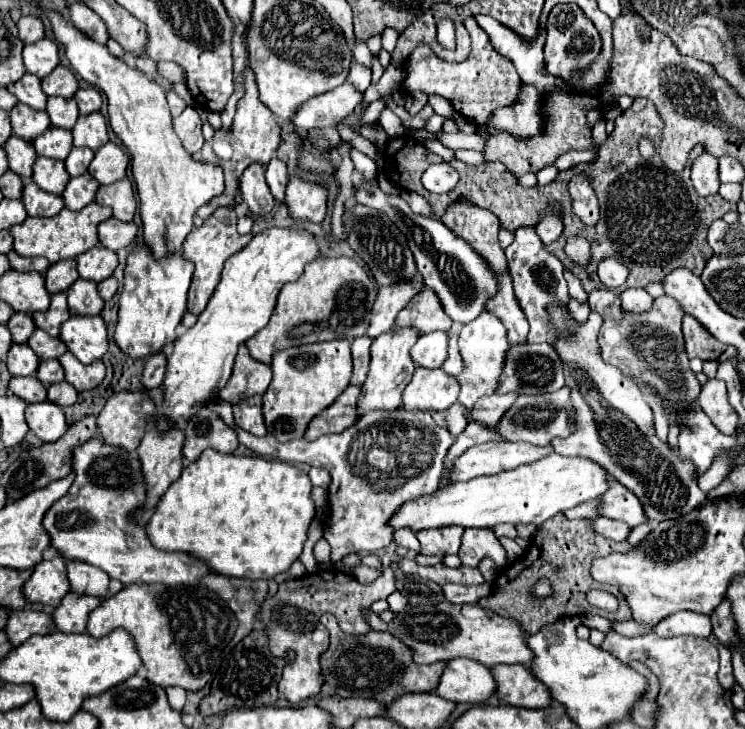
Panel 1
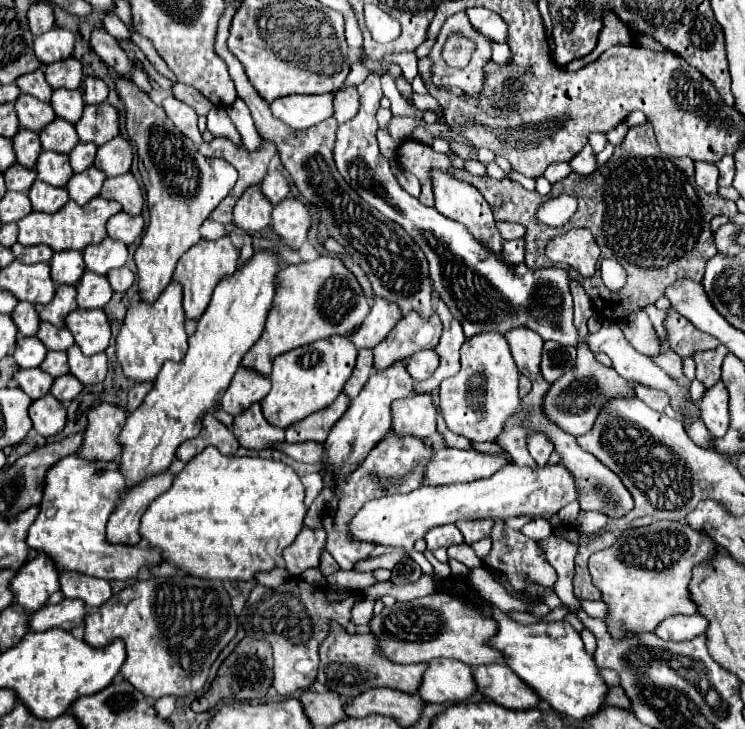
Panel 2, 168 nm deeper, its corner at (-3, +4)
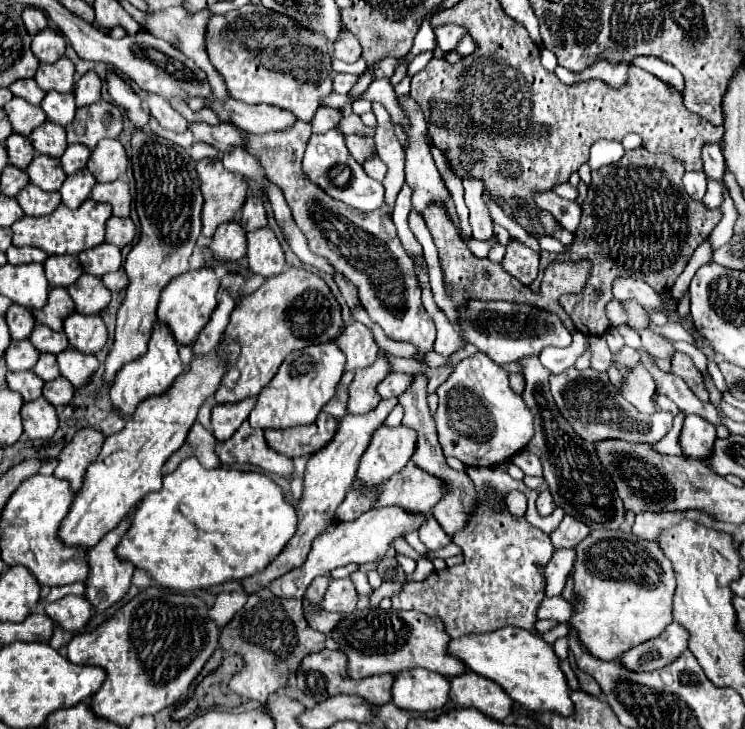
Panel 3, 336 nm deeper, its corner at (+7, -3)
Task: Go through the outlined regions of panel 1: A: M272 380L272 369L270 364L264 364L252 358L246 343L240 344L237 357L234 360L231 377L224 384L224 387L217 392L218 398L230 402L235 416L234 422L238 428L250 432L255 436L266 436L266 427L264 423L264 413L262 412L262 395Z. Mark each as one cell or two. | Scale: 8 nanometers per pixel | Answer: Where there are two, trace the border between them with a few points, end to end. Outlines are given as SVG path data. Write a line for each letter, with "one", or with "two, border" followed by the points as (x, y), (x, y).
A: two, border (261, 395), (253, 394), (246, 396), (243, 399), (237, 400), (232, 405)

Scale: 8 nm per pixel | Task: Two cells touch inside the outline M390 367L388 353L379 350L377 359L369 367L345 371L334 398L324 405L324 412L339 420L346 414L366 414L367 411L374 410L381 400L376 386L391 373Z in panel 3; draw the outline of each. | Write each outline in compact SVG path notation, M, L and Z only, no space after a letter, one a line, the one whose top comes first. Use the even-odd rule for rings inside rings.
M379 350L377 359L372 365L355 371L347 400L348 414L366 414L367 411L377 407L381 396L377 393L376 386L391 373L390 367L388 353Z
M345 371L342 374L339 385L337 385L334 398L330 399L323 410L326 414L330 414L335 419L341 419L343 415L348 414L347 400L349 398L350 383L354 380L355 371Z

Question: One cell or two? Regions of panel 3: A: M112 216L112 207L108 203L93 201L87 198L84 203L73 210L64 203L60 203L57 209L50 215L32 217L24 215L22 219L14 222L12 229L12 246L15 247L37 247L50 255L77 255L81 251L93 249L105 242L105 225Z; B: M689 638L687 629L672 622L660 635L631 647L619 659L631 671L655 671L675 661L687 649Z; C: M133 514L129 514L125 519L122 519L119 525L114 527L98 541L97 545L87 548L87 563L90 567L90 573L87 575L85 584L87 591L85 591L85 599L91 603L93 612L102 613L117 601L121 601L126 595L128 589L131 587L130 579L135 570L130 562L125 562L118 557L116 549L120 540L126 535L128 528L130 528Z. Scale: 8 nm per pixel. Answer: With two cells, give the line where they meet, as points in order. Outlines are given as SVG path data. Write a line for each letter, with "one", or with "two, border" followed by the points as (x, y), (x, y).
A: one
B: one
C: one

